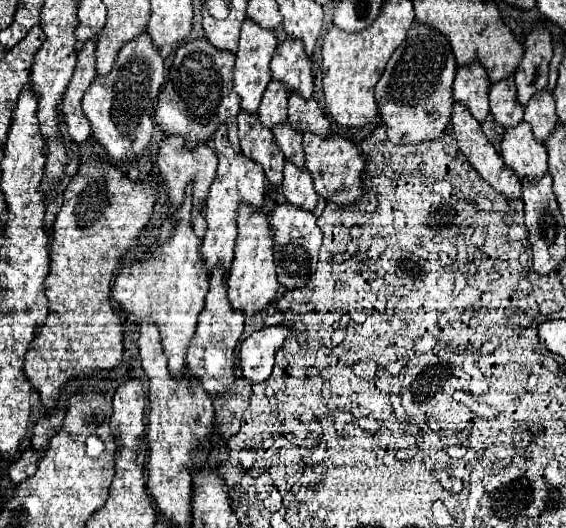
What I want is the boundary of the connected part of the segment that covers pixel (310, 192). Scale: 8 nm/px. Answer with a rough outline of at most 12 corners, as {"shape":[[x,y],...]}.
{"shape":[[285,163],[281,189],[305,211],[317,205],[313,177],[305,167]]}

